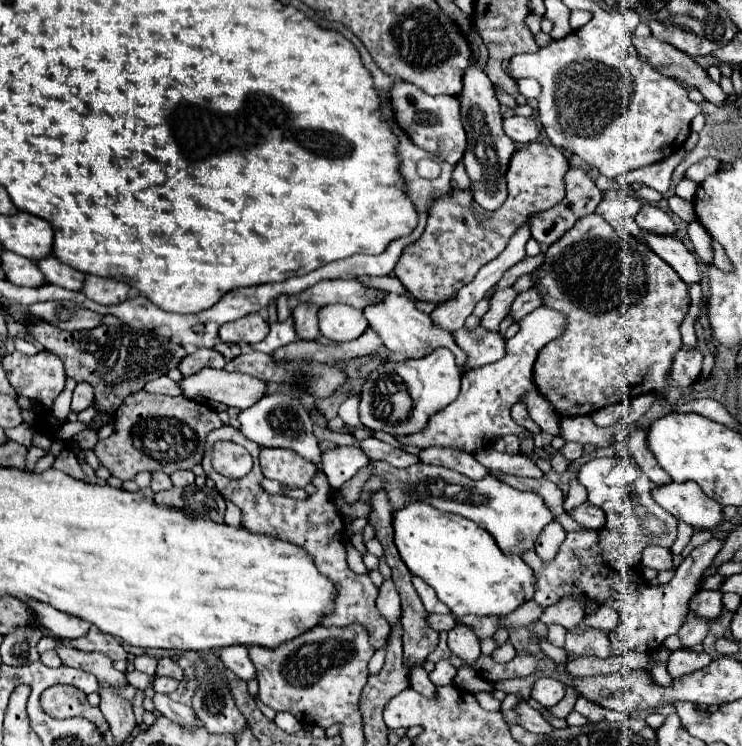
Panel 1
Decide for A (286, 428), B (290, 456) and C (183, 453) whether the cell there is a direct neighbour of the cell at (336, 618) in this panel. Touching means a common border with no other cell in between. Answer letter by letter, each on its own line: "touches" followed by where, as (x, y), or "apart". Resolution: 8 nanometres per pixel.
A: touches (248, 438)
B: touches (259, 463)
C: touches (205, 441)

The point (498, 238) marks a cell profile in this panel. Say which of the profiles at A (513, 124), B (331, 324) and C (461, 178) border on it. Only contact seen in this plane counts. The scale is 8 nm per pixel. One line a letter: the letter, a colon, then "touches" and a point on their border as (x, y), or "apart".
A: touches (528, 142)
B: apart
C: touches (462, 190)

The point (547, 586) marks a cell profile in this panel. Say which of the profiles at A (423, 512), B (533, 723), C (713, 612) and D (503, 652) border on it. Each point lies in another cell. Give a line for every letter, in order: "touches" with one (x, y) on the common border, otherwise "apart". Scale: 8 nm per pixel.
A: touches (534, 574)
B: apart
C: touches (691, 598)
D: apart

